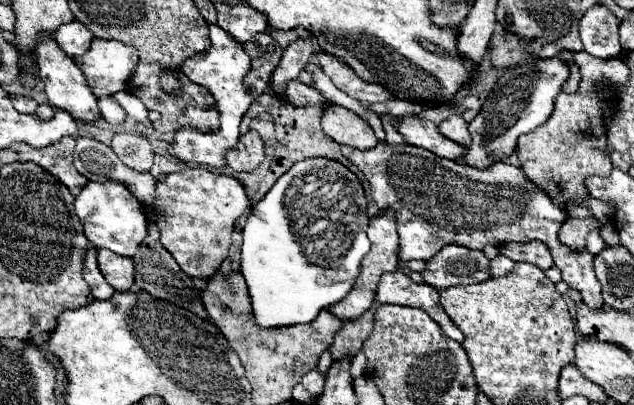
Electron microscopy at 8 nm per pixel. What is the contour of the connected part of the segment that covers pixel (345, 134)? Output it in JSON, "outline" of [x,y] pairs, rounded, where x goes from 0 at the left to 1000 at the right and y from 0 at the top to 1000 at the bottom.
{"outline":[[[517,257],[508,286],[508,321],[533,356],[549,356],[568,370],[580,370],[596,353],[590,321],[565,281],[549,267]]]}

